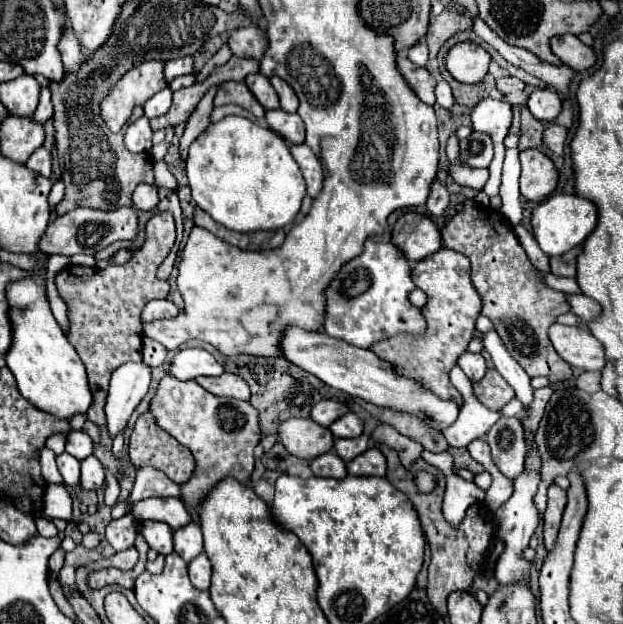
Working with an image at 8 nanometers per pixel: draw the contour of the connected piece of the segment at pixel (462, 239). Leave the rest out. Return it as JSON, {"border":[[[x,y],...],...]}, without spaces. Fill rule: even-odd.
{"border":[[[467,200],[463,210],[445,224],[441,234],[445,248],[453,248],[471,260],[471,280],[483,300],[481,314],[493,322],[507,352],[519,362],[519,366],[531,378],[547,376],[551,382],[569,380],[573,376],[571,366],[559,358],[547,334],[557,316],[569,312],[571,306],[567,294],[551,290],[541,280],[543,276],[529,262],[513,226],[507,226],[499,212],[489,214],[479,208],[475,200]]]}

